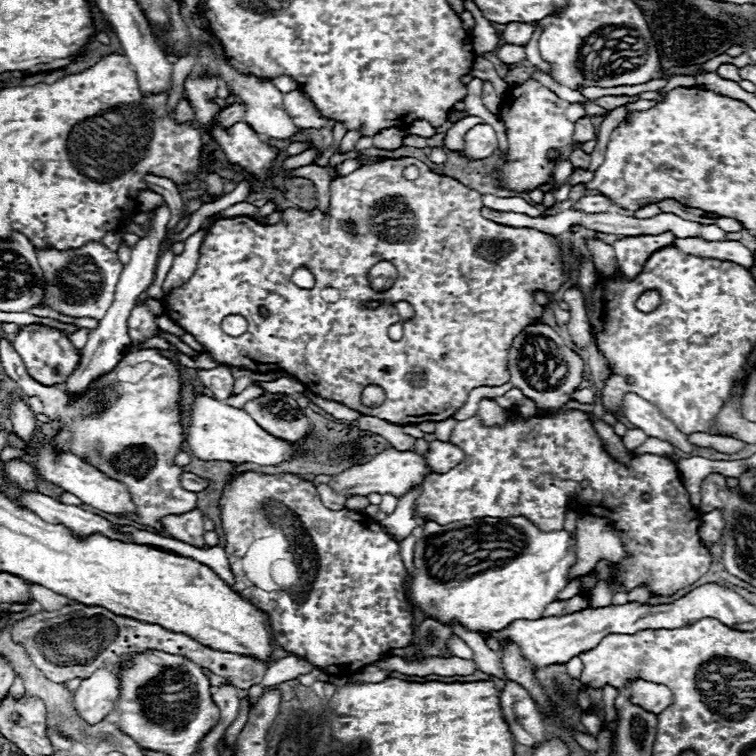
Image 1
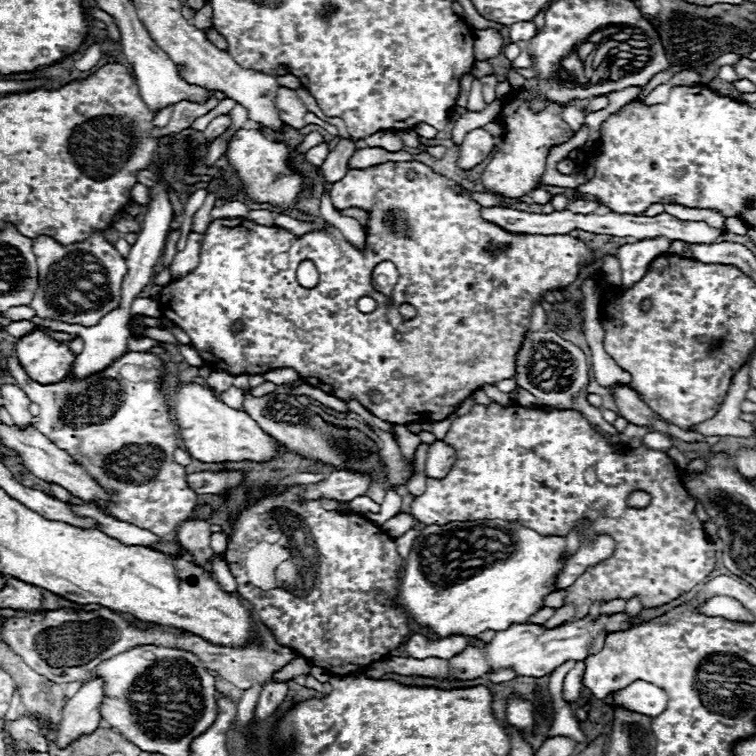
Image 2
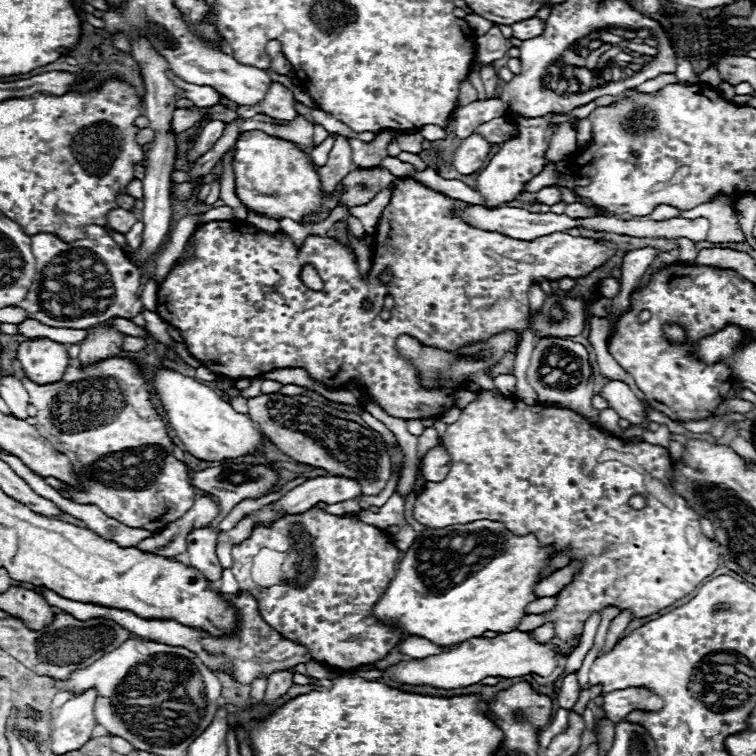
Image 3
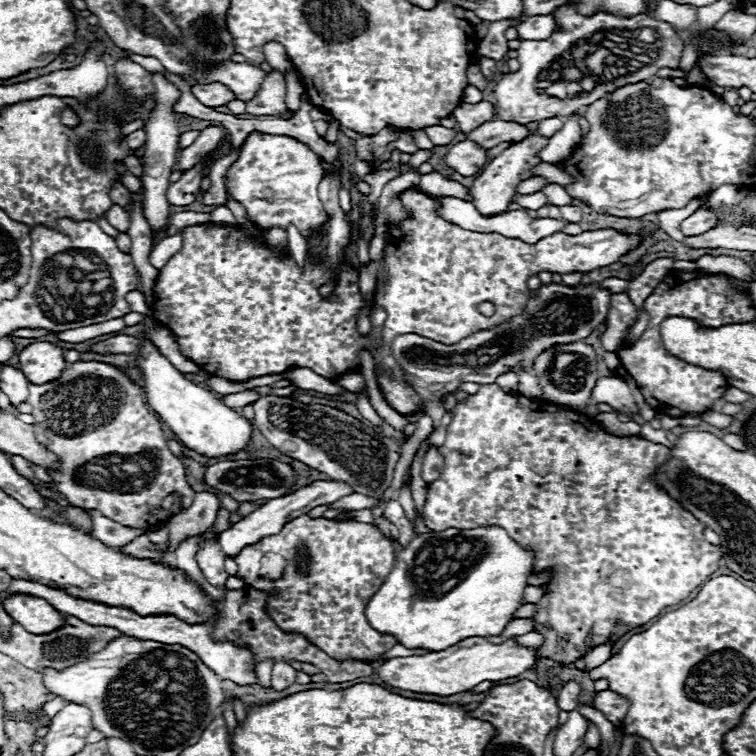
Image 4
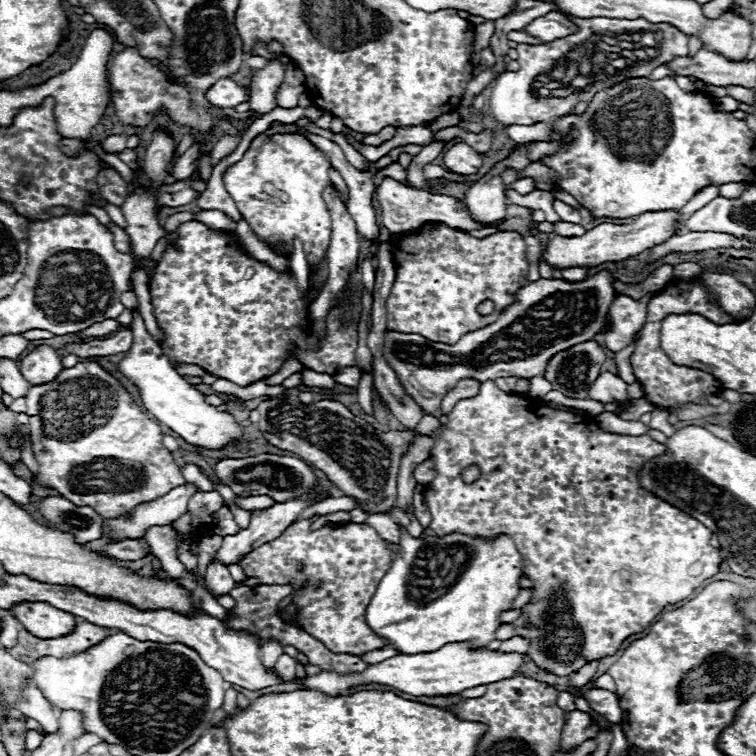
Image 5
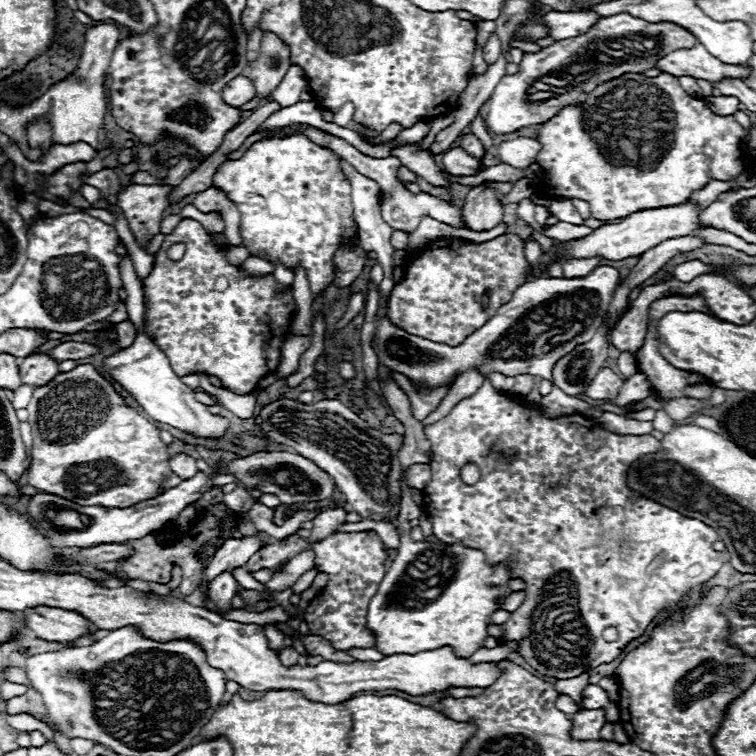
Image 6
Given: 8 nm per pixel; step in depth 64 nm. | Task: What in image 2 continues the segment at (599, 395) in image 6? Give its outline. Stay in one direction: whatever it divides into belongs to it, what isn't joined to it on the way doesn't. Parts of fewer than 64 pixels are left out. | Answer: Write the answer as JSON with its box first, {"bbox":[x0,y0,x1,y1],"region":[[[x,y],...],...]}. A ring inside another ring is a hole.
{"bbox":[612,386,668,434],"region":[[[618,386],[614,392],[612,392],[612,398],[614,398],[614,404],[618,408],[618,414],[622,418],[626,418],[630,424],[636,424],[636,426],[654,426],[658,432],[666,432],[668,434],[668,426],[660,420],[654,418],[654,412],[652,408],[648,408],[634,390],[630,390],[628,386]]]}

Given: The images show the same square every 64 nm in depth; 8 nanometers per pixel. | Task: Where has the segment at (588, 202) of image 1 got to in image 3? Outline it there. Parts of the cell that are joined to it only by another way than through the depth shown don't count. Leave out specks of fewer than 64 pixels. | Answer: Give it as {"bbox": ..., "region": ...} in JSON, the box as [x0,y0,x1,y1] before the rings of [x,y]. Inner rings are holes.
{"bbox":[564,203,589,218],"region":[[[572,203],[566,206],[564,214],[570,218],[584,218],[584,216],[589,216],[589,208],[582,203]]]}

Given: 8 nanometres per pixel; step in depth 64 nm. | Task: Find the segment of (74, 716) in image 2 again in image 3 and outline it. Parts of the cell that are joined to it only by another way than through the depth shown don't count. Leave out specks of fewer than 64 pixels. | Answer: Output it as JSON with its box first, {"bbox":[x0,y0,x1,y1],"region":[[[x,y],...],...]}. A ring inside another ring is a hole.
{"bbox":[48,690,96,754],"region":[[[88,690],[82,696],[70,698],[58,710],[58,714],[52,720],[52,732],[48,738],[48,748],[54,754],[78,750],[90,740],[90,734],[96,728],[94,700],[96,690]]]}

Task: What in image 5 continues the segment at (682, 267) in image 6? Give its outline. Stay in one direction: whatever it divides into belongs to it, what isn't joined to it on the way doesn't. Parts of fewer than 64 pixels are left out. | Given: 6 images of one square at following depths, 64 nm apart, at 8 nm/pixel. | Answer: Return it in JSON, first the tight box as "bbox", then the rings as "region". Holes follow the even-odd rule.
{"bbox":[674,262,704,280],"region":[[[682,262],[682,264],[674,266],[674,276],[680,280],[692,280],[692,278],[700,276],[702,272],[704,272],[702,266],[698,266],[694,262]]]}

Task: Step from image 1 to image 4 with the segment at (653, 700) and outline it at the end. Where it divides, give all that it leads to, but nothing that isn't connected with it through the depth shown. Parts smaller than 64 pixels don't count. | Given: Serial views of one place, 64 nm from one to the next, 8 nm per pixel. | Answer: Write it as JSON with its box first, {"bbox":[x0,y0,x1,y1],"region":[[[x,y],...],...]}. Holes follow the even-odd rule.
{"bbox":[592,690,628,726],"region":[[[612,690],[596,692],[592,698],[592,706],[600,710],[614,726],[620,726],[624,720],[624,714],[628,710],[628,700],[620,698],[620,694],[612,694]]]}

